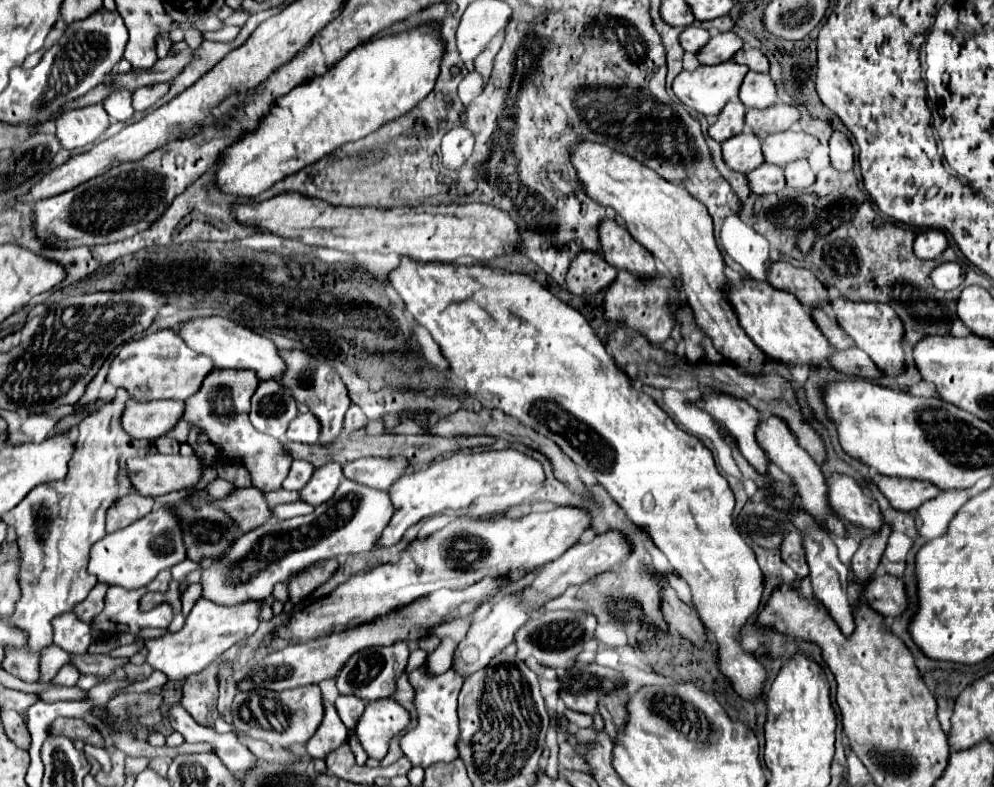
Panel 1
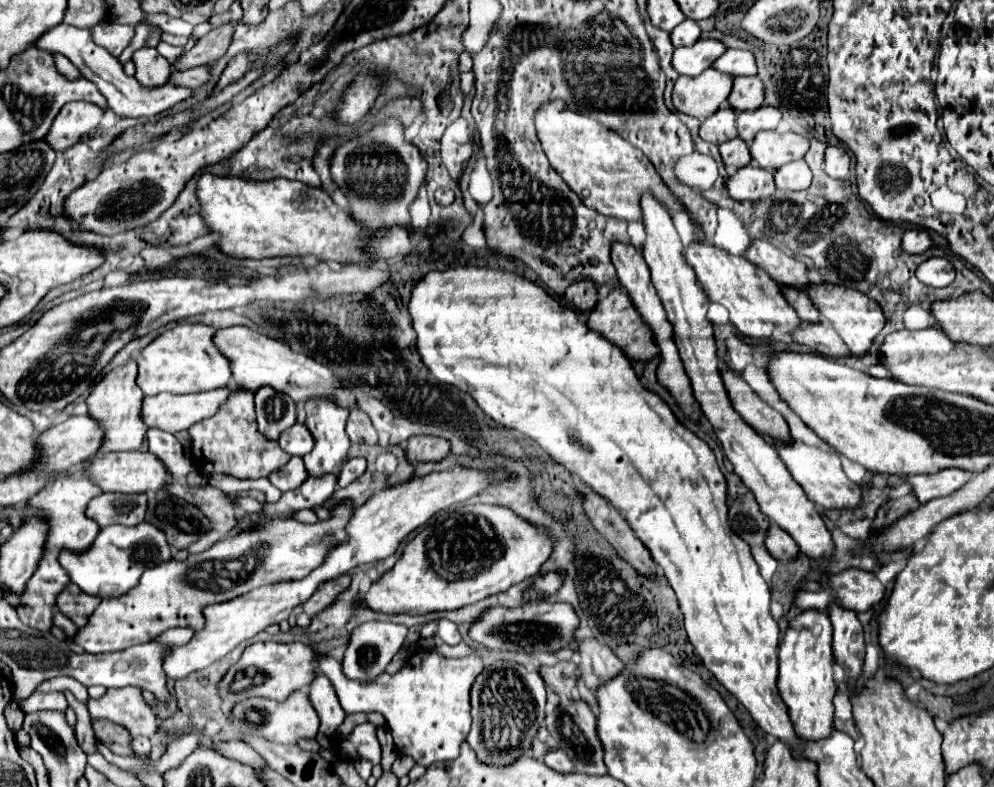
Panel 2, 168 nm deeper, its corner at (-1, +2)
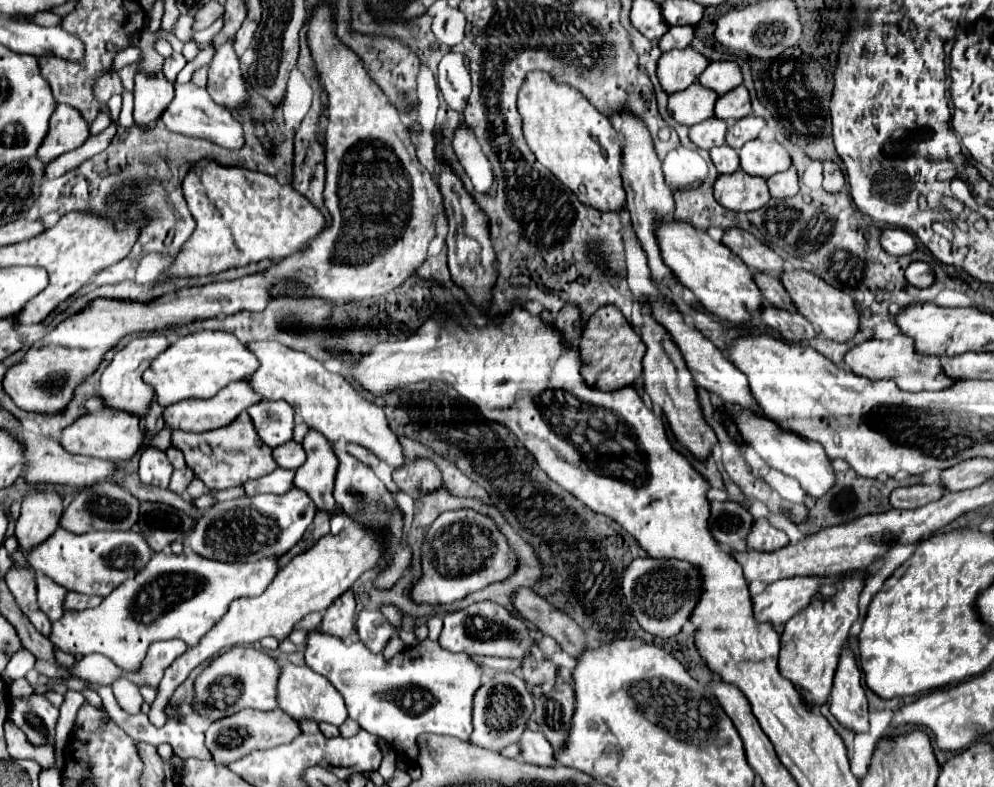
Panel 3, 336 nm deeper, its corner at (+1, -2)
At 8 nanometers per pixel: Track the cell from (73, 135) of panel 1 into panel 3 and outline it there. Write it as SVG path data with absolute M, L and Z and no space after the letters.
M58 104L50 118L50 130L46 134L46 140L38 148L36 156L48 164L60 154L84 144L88 136L90 126L84 120L84 116L68 104Z

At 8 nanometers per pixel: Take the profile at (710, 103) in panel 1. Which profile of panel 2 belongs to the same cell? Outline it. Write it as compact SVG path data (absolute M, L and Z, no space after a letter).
M708 68L696 78L680 76L674 84L672 102L678 112L706 120L720 108L720 104L726 102L730 90L732 76Z

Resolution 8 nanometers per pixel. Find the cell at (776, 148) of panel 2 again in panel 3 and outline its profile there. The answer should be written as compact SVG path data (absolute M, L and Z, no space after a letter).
M760 138L746 142L740 148L740 168L750 176L770 178L792 166L788 150L778 142L762 142Z

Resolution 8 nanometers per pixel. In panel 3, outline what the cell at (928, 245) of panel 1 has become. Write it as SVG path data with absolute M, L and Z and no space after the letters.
M886 228L880 242L882 248L894 256L906 256L916 250L914 236L902 228Z

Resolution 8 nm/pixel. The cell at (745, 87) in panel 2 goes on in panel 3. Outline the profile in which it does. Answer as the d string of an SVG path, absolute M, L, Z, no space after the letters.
M736 86L734 90L722 94L714 108L714 114L722 120L738 120L748 116L750 112L752 112L752 104L746 86Z

